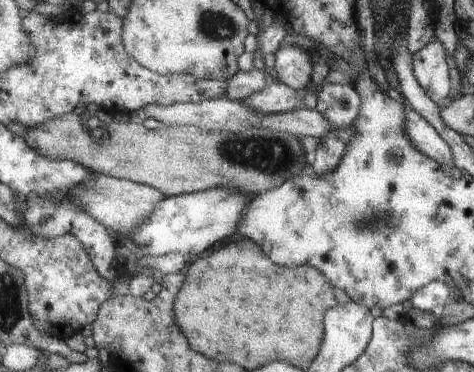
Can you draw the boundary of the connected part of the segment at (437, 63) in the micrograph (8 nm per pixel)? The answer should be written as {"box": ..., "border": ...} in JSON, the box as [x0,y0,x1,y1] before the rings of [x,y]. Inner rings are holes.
{"box":[412,39,451,104],"border":[[[432,39],[412,55],[415,81],[428,93],[434,104],[439,104],[451,92],[449,66],[441,42]]]}

